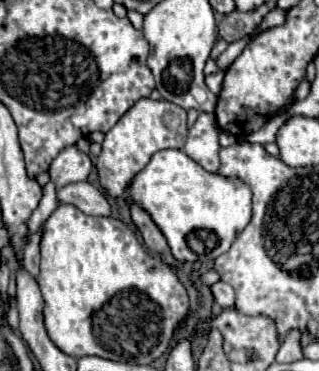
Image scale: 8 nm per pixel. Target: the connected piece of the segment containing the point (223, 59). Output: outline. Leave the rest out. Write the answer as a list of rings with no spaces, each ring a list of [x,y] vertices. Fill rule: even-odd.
[[[243,37],[243,39],[239,39],[239,41],[235,41],[235,43],[231,43],[229,47],[227,47],[227,51],[217,59],[217,65],[219,65],[219,69],[227,69],[239,55],[241,55],[241,51],[249,45],[249,41],[251,41],[251,37]]]

